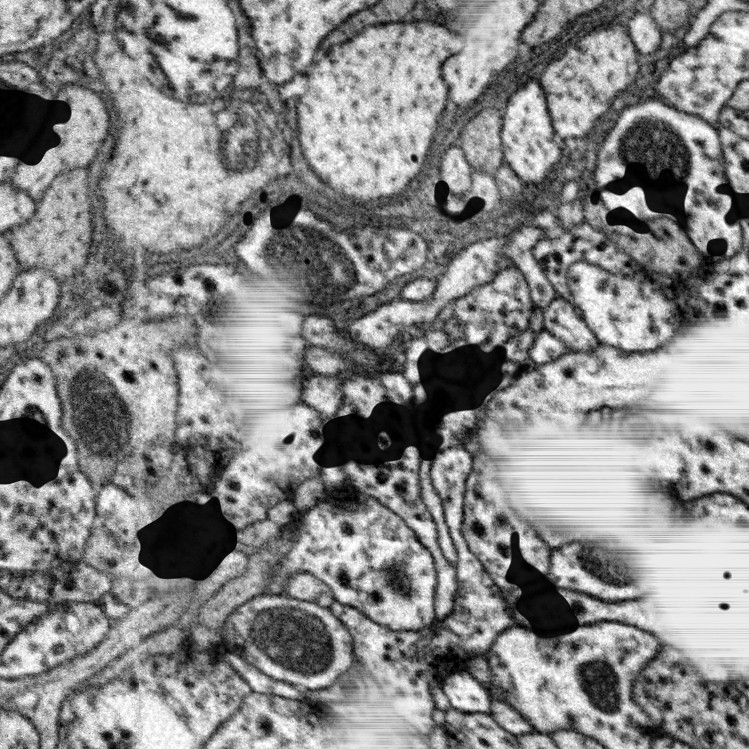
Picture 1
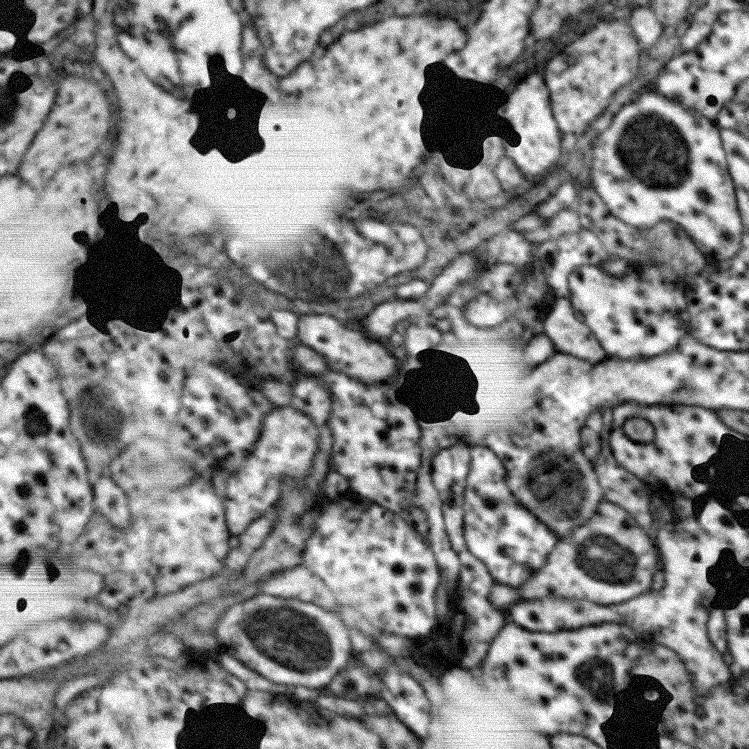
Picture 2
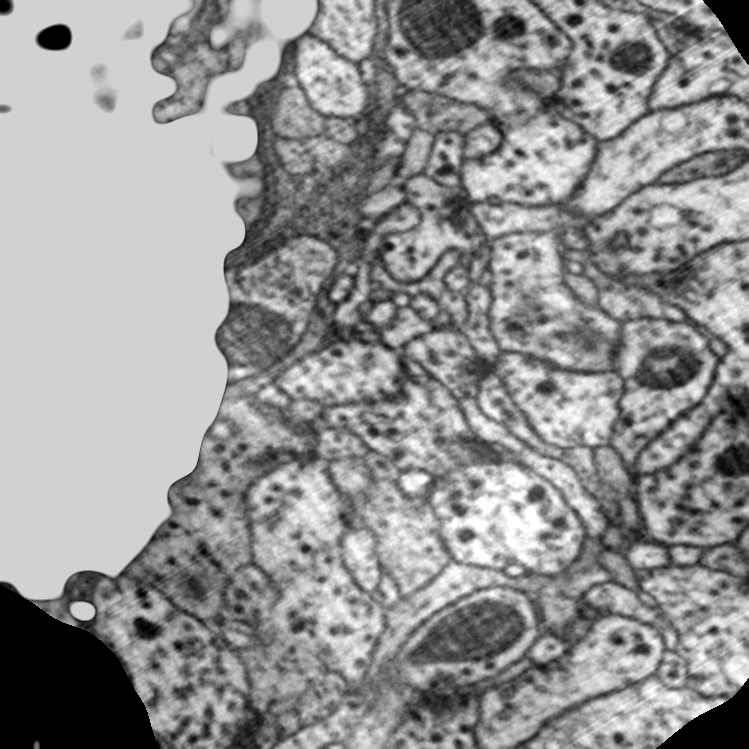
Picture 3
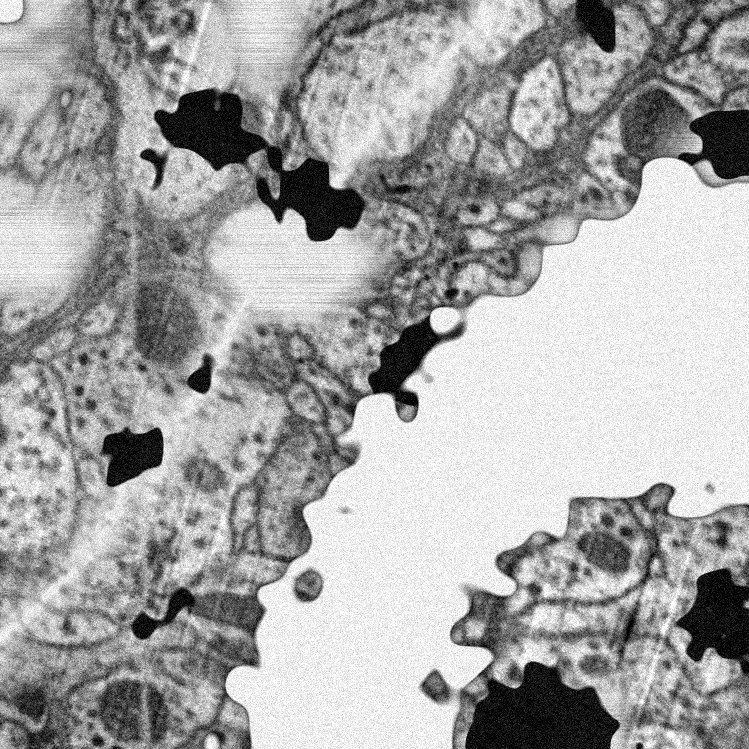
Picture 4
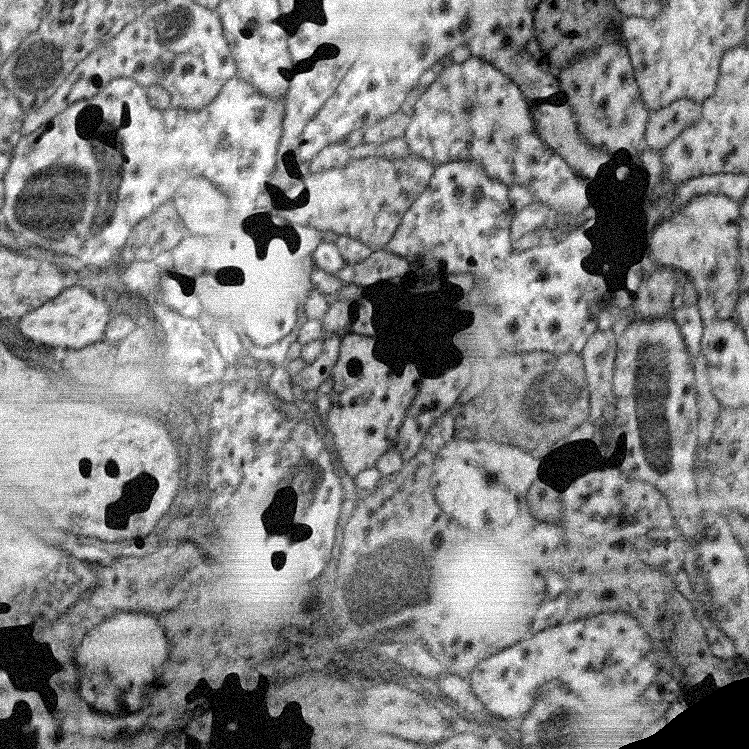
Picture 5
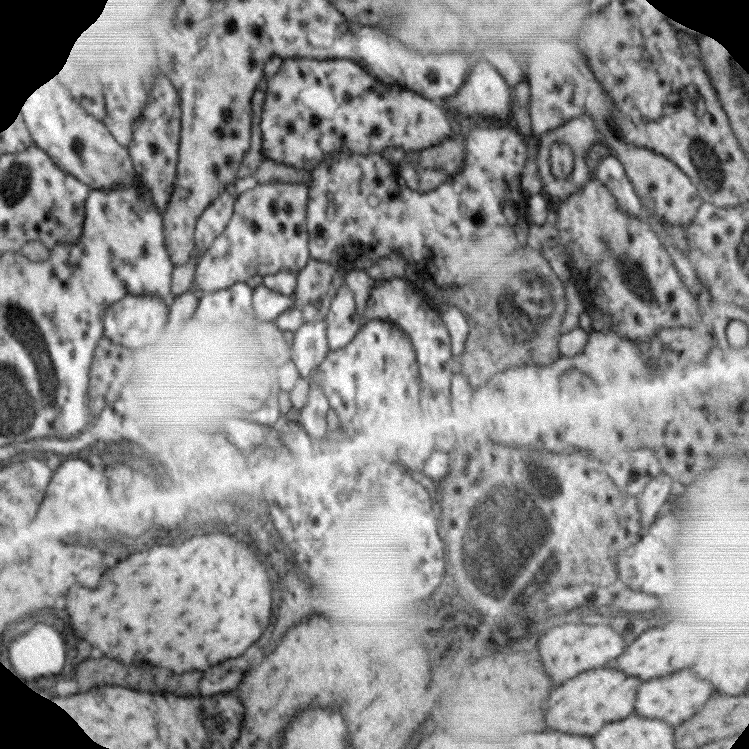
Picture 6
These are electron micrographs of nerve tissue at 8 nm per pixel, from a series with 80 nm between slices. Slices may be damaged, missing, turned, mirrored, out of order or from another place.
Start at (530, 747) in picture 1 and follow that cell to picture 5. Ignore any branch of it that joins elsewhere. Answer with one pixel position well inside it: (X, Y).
(664, 122)

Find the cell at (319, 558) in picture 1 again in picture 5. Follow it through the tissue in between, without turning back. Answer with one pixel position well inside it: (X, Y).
(547, 295)

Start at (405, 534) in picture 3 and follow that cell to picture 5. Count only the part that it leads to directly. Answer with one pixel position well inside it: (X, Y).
(495, 413)

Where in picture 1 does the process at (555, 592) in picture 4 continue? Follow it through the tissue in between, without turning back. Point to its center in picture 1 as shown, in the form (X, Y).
(621, 561)

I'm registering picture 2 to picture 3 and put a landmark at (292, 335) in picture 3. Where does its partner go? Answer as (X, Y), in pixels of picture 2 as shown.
(338, 291)

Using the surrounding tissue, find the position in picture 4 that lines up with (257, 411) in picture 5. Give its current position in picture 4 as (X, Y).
(388, 244)

